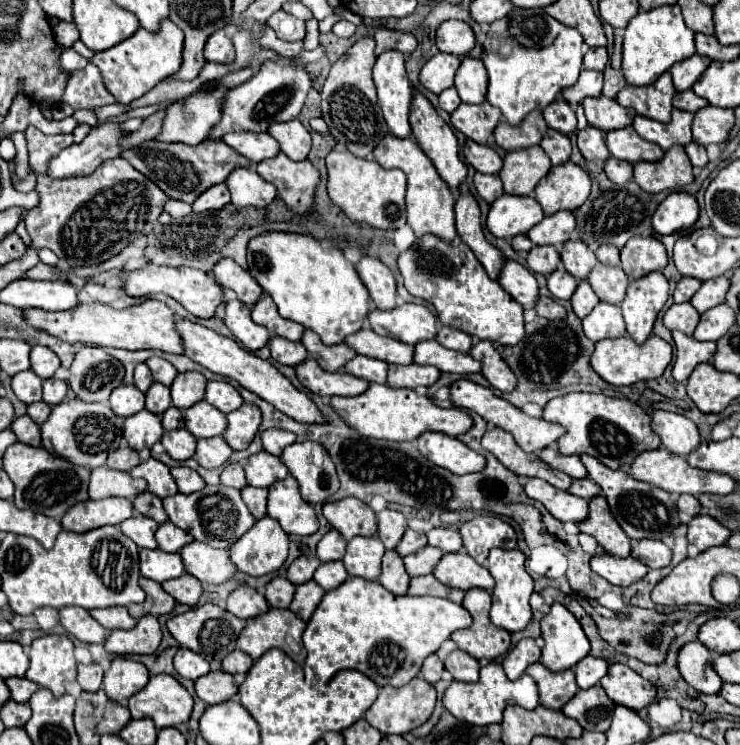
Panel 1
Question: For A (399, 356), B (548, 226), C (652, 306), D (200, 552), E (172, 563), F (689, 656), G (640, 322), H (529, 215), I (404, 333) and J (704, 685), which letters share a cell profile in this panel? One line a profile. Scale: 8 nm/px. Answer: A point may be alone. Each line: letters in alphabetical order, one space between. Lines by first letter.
A
B
C G
D
E
F J
H
I

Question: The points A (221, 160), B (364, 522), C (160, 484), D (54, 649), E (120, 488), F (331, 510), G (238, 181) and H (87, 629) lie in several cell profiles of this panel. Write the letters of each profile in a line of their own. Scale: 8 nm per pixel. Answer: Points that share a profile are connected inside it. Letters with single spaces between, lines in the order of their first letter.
A
B F
C
D
E
G
H

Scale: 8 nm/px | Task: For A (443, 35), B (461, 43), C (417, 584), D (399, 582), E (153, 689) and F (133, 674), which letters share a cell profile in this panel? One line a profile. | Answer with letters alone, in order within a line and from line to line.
A B
C
D
E
F

